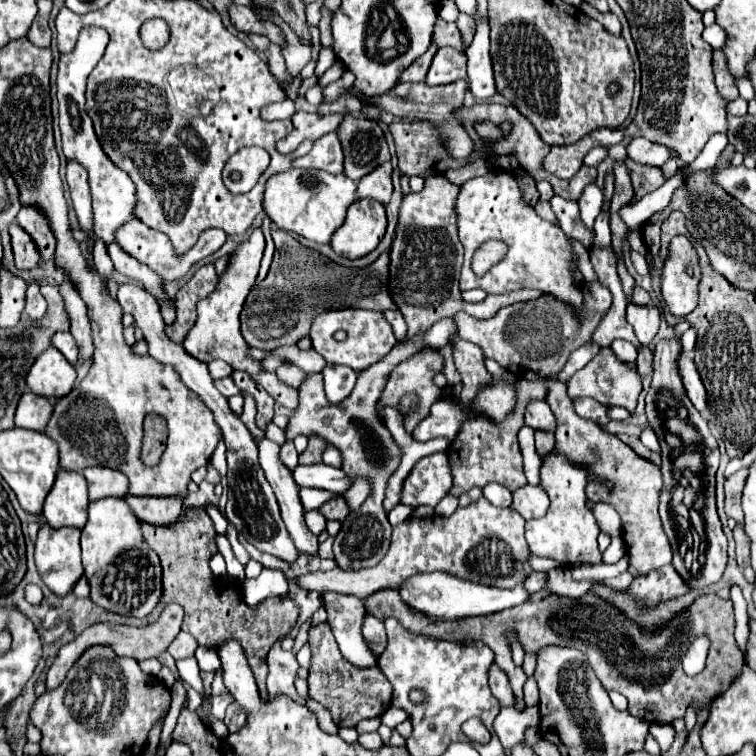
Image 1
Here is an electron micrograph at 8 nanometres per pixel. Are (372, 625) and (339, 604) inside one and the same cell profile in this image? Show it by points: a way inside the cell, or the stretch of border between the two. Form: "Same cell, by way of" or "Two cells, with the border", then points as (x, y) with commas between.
Two cells, with the border (365, 611), (362, 626), (364, 642), (367, 642), (368, 648), (372, 651), (372, 654), (375, 654), (378, 657)

